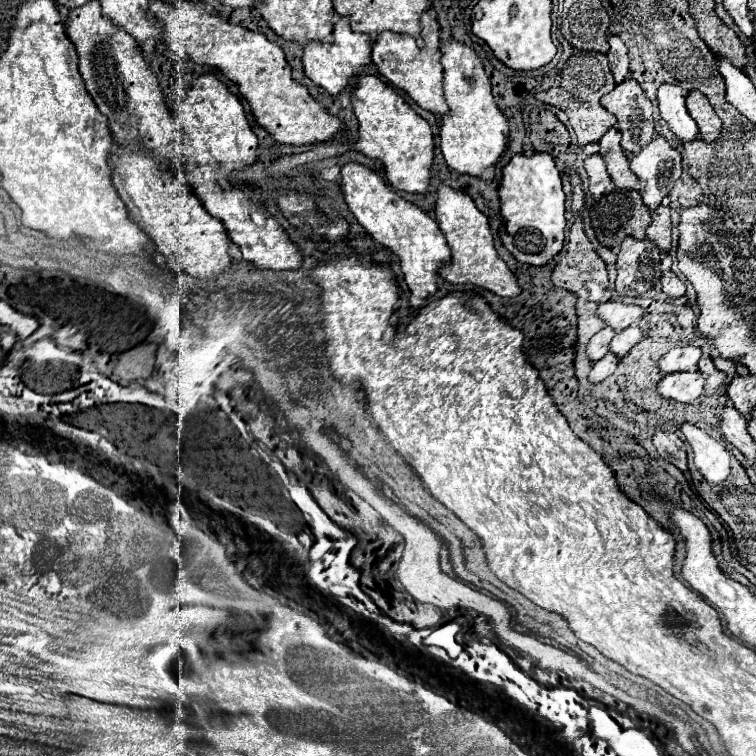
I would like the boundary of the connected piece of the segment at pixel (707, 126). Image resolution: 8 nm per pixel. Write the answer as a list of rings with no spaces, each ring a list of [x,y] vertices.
[[[692,90],[686,98],[686,106],[688,106],[690,116],[696,120],[698,128],[700,128],[700,138],[704,142],[714,142],[718,138],[722,122],[716,116],[716,112],[714,112],[712,104],[708,102],[708,98],[702,92]]]

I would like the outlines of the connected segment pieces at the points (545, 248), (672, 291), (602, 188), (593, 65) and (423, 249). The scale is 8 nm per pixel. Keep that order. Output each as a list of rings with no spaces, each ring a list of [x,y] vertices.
[[[536,152],[532,156],[514,154],[510,162],[502,168],[502,182],[498,186],[500,196],[500,216],[504,228],[500,234],[502,244],[508,252],[532,266],[548,264],[564,244],[564,192],[560,182],[560,172],[548,152]]]
[[[672,270],[664,272],[662,278],[660,278],[660,282],[662,282],[662,292],[668,294],[668,296],[674,296],[676,298],[676,296],[684,296],[686,294],[684,282]]]
[[[602,154],[588,156],[586,162],[584,162],[584,168],[586,168],[588,178],[590,178],[590,192],[592,192],[592,196],[602,196],[608,190],[608,186],[612,184],[612,178],[608,176],[606,162],[604,162]]]
[[[574,48],[572,56],[558,70],[552,88],[538,92],[536,98],[544,104],[552,104],[552,106],[562,108],[568,114],[568,120],[570,120],[572,130],[576,132],[578,144],[588,144],[588,142],[598,142],[600,136],[604,136],[604,132],[608,132],[608,128],[612,128],[616,124],[616,116],[610,114],[600,104],[600,98],[604,94],[608,94],[614,86],[616,86],[616,82],[612,78],[606,54]]]
[[[346,162],[340,170],[340,176],[342,176],[340,180],[342,194],[354,218],[366,228],[366,232],[376,242],[390,248],[400,258],[404,280],[412,292],[410,296],[412,308],[416,310],[424,306],[426,300],[436,294],[436,270],[450,260],[450,248],[436,220],[430,218],[424,210],[420,210],[416,204],[402,198],[396,190],[386,186],[380,174],[364,164]]]

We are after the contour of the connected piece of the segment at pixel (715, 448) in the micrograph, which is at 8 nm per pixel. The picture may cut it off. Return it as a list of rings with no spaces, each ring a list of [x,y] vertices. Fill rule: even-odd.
[[[682,424],[686,442],[694,450],[694,464],[710,484],[720,484],[730,474],[730,452],[718,440],[694,424]]]

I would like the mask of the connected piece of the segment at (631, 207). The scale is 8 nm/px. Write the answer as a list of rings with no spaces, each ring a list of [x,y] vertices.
[[[614,188],[594,204],[592,212],[592,228],[600,244],[610,248],[618,248],[624,236],[644,238],[650,220],[650,210],[638,190]]]

